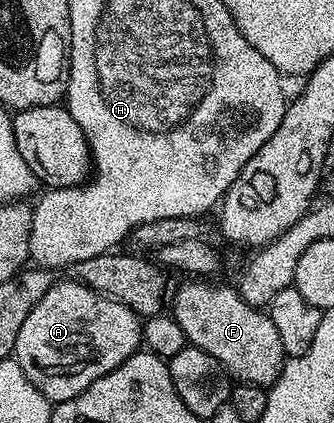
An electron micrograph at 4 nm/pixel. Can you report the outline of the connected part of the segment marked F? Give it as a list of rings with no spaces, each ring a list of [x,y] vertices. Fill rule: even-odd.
[[[206,279],[187,282],[172,293],[172,316],[176,323],[180,323],[180,331],[184,331],[187,342],[200,351],[208,351],[208,355],[220,362],[235,382],[263,387],[273,385],[282,373],[287,356],[284,343],[280,343],[280,331],[276,331],[276,323],[272,323],[269,312],[250,306],[237,288],[210,285],[214,283]]]

